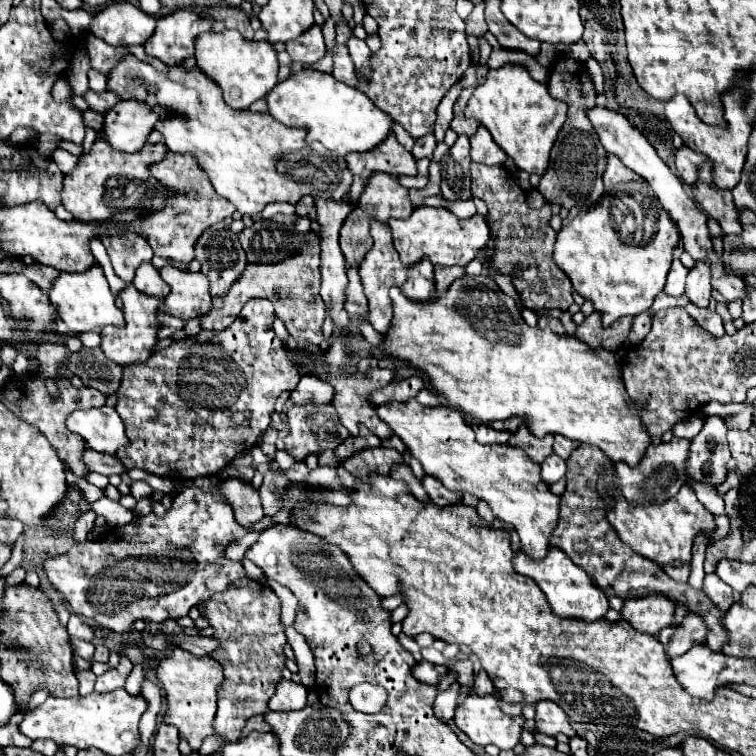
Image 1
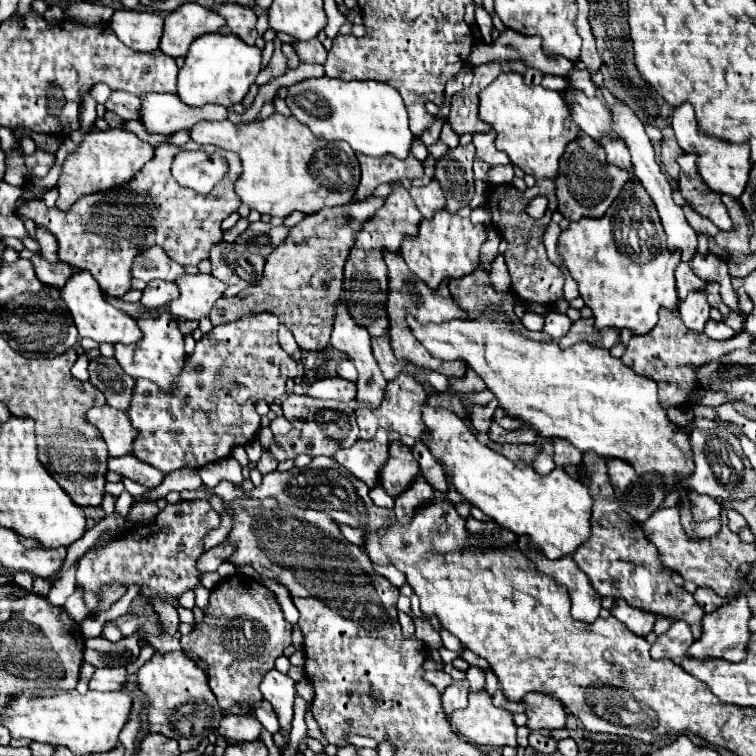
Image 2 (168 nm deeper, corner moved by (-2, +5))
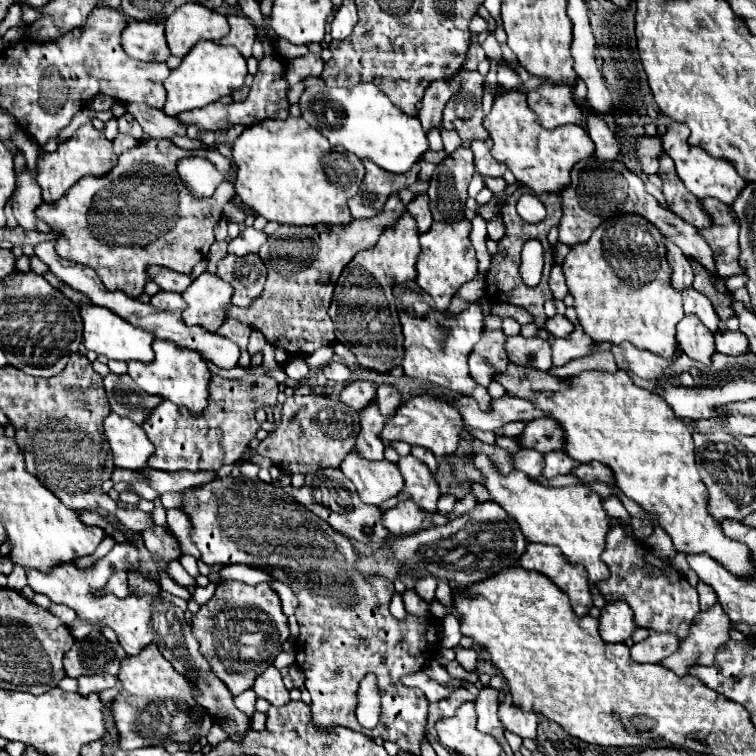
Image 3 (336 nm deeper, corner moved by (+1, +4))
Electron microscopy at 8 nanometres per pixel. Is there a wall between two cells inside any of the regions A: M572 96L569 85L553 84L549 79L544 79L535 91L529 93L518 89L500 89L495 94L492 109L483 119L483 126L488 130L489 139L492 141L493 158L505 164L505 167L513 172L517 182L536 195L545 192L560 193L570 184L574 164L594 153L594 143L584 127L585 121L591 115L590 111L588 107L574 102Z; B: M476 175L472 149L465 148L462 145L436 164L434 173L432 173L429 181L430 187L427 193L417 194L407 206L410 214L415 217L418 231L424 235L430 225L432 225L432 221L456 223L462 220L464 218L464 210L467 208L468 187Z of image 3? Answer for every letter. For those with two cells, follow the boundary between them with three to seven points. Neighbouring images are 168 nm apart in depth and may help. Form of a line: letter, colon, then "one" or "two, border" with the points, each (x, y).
A: two, border (527, 93), (528, 106), (544, 127), (554, 128), (563, 123), (577, 123), (583, 126)
B: two, border (427, 193), (428, 206), (433, 220)

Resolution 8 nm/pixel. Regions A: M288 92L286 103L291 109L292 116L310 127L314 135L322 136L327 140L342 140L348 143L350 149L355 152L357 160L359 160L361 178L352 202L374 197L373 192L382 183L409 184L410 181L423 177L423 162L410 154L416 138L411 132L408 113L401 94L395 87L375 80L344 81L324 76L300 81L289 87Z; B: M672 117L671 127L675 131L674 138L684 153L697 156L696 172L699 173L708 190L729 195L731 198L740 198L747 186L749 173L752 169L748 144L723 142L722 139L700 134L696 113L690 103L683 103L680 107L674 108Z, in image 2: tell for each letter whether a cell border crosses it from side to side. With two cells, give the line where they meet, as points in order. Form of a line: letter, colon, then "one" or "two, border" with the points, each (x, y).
A: two, border (409, 153), (401, 160), (389, 155), (372, 156), (361, 153), (356, 154)
B: one

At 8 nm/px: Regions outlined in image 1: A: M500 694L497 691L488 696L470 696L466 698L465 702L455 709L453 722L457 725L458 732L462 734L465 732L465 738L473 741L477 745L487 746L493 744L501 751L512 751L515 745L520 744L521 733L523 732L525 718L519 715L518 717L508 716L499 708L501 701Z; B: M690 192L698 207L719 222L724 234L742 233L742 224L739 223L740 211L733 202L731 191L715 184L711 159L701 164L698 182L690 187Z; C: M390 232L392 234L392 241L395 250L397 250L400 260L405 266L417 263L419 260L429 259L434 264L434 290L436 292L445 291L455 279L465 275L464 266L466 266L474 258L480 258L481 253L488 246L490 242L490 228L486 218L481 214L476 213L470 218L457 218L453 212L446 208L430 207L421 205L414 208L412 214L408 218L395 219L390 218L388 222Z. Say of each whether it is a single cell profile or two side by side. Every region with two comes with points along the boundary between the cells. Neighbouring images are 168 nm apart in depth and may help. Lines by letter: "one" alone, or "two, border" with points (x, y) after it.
A: one
B: one
C: two, border (434, 265), (457, 264), (463, 267)

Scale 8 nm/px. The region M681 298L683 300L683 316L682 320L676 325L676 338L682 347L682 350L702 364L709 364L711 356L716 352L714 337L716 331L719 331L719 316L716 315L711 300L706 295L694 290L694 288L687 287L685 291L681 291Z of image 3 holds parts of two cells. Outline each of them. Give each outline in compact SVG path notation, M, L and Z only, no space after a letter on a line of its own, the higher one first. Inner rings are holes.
M691 286L687 287L685 291L681 291L681 298L685 314L697 316L697 319L700 319L710 333L715 334L716 331L719 331L719 316L716 315L716 311L711 306L711 300L706 295L697 292Z
M685 314L676 325L676 338L682 350L702 364L709 364L716 352L713 333L695 315Z

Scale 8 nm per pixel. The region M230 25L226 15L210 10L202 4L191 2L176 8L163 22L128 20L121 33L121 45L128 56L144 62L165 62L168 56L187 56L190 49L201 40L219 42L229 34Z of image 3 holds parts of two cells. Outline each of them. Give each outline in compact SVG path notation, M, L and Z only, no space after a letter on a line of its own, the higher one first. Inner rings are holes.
M198 1L186 3L176 8L174 13L162 23L165 27L168 48L173 56L179 56L179 58L187 56L190 49L201 40L219 42L222 37L229 34L230 30L226 15L210 10L198 3Z
M128 20L121 33L121 45L128 56L144 62L165 62L171 56L165 27L159 21Z

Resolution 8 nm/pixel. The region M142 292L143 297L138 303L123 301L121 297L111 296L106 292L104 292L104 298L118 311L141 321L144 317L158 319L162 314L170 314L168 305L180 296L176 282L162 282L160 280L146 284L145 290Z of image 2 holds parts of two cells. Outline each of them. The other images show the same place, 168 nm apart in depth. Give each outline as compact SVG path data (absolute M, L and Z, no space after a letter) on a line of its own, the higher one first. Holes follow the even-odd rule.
M160 280L146 284L145 290L142 292L143 297L140 303L150 310L165 308L180 296L176 282L162 282Z
M104 292L104 298L106 299L107 303L110 303L113 307L116 307L118 311L131 316L137 321L141 321L144 317L158 319L162 316L162 314L170 314L168 306L165 306L165 308L162 308L160 310L150 310L150 308L145 308L145 306L140 302L130 303L123 301L121 297L111 296L106 292Z

